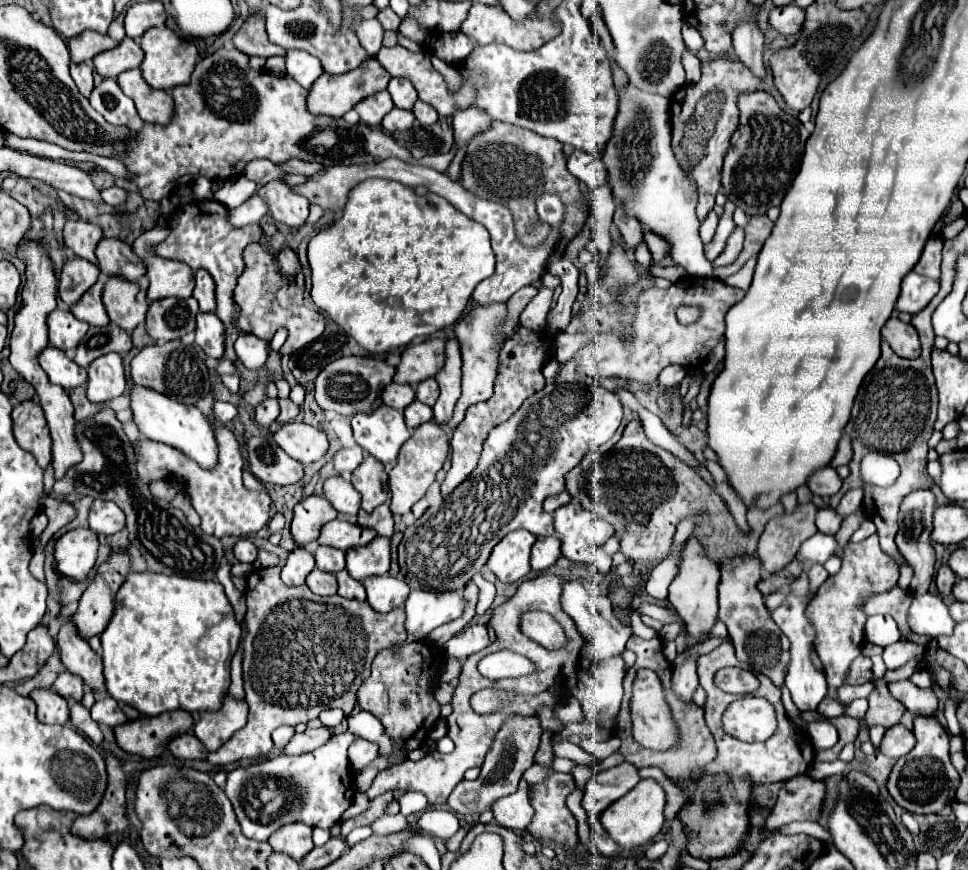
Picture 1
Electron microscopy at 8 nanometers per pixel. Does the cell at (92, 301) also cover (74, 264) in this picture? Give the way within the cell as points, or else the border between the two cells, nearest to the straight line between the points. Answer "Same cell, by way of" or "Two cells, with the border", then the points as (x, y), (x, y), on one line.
Two cells, with the border (70, 308), (76, 306), (78, 304), (78, 301), (81, 301), (82, 295), (84, 295), (86, 291), (89, 291), (97, 282)

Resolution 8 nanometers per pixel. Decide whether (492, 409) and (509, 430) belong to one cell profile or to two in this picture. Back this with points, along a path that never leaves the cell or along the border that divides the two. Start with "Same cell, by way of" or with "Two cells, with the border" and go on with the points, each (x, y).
Two cells, with the border (473, 471), (482, 454), (484, 441), (488, 438), (488, 433), (496, 425), (510, 419), (528, 397), (531, 397), (534, 393), (541, 391), (545, 387)

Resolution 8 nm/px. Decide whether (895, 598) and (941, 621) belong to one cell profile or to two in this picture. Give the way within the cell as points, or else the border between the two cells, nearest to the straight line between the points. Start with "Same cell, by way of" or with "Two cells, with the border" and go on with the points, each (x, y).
Two cells, with the border (911, 632), (910, 626), (907, 622), (907, 614), (910, 605), (912, 604), (913, 596)

